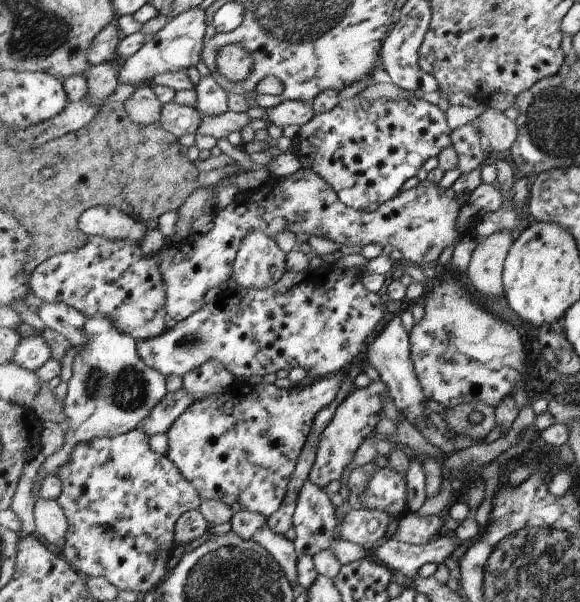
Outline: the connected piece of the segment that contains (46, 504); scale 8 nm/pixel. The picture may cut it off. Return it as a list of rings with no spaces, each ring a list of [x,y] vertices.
[[[41,497],[36,506],[37,535],[48,545],[65,548],[68,542],[70,520],[59,499]]]

